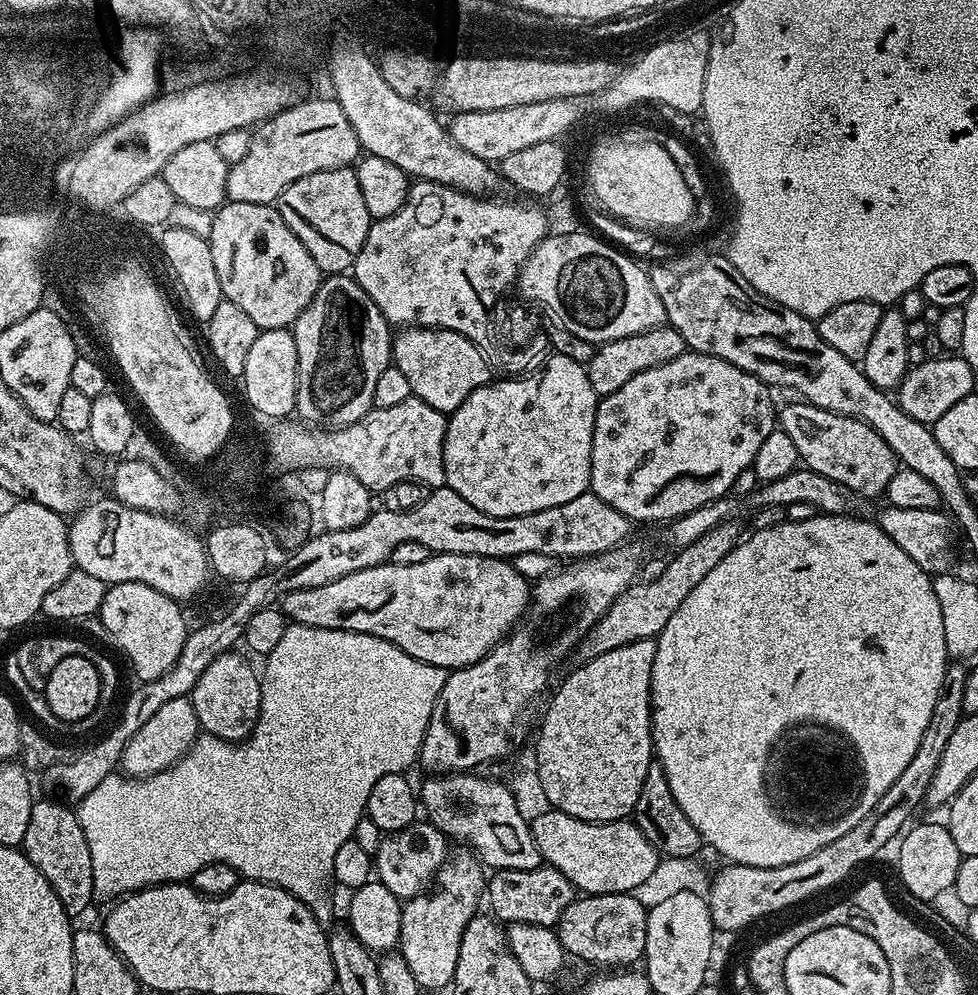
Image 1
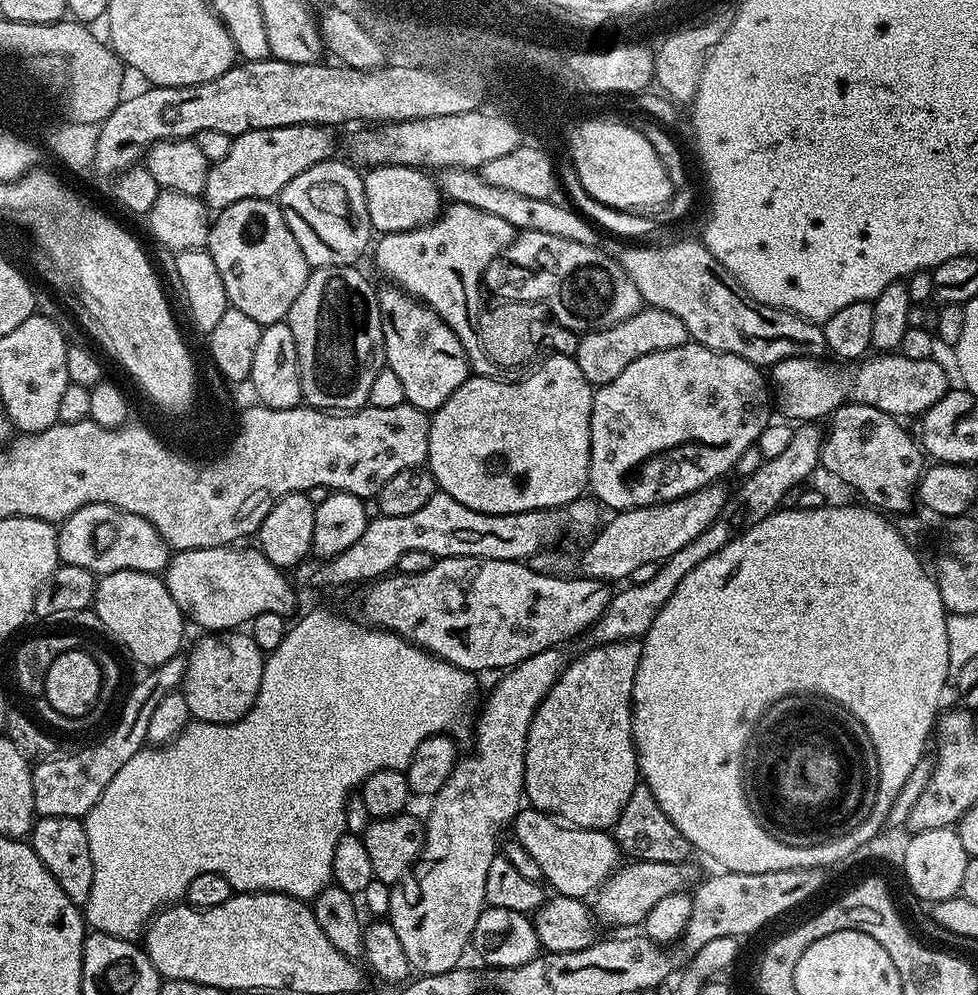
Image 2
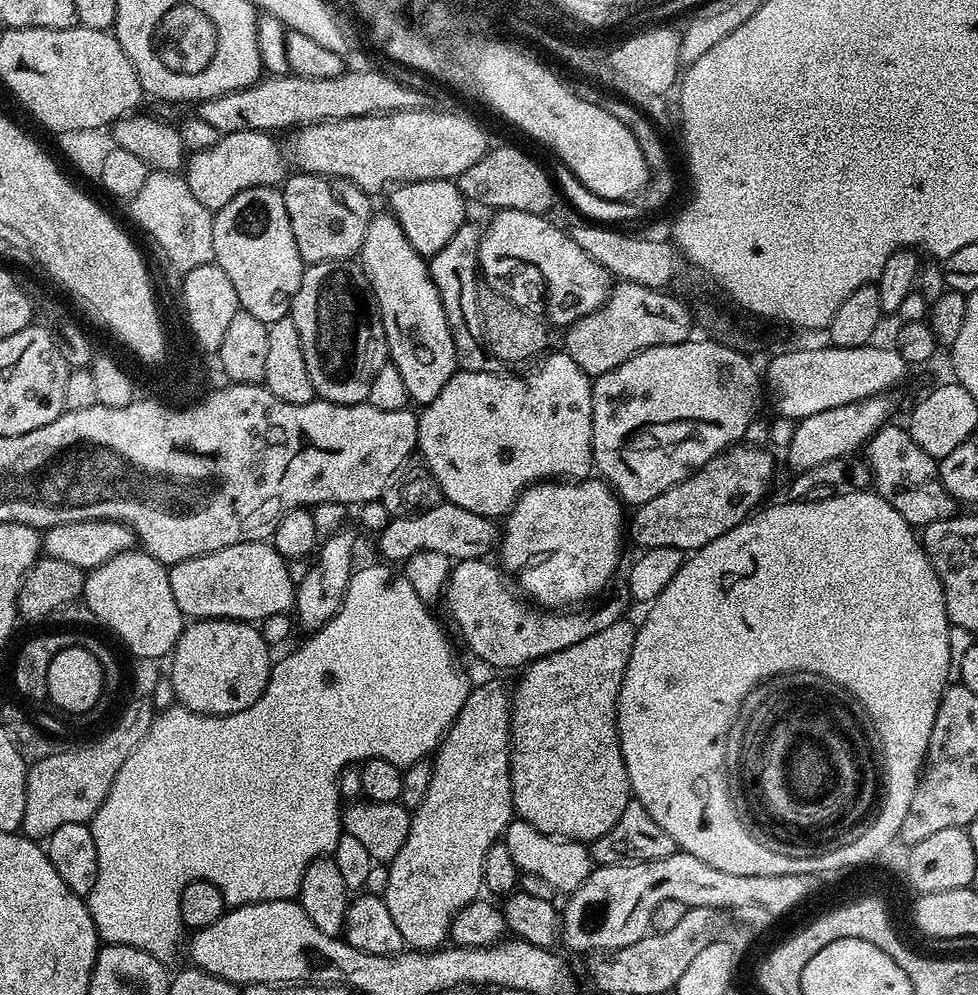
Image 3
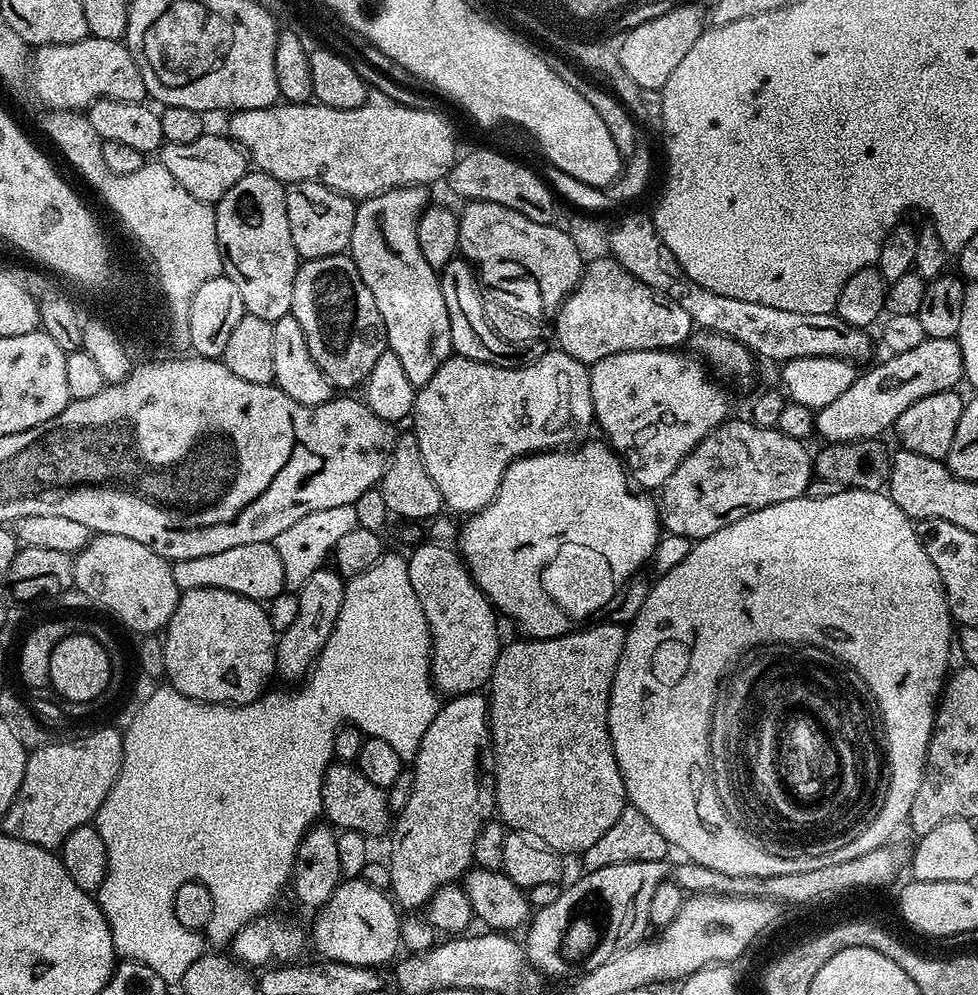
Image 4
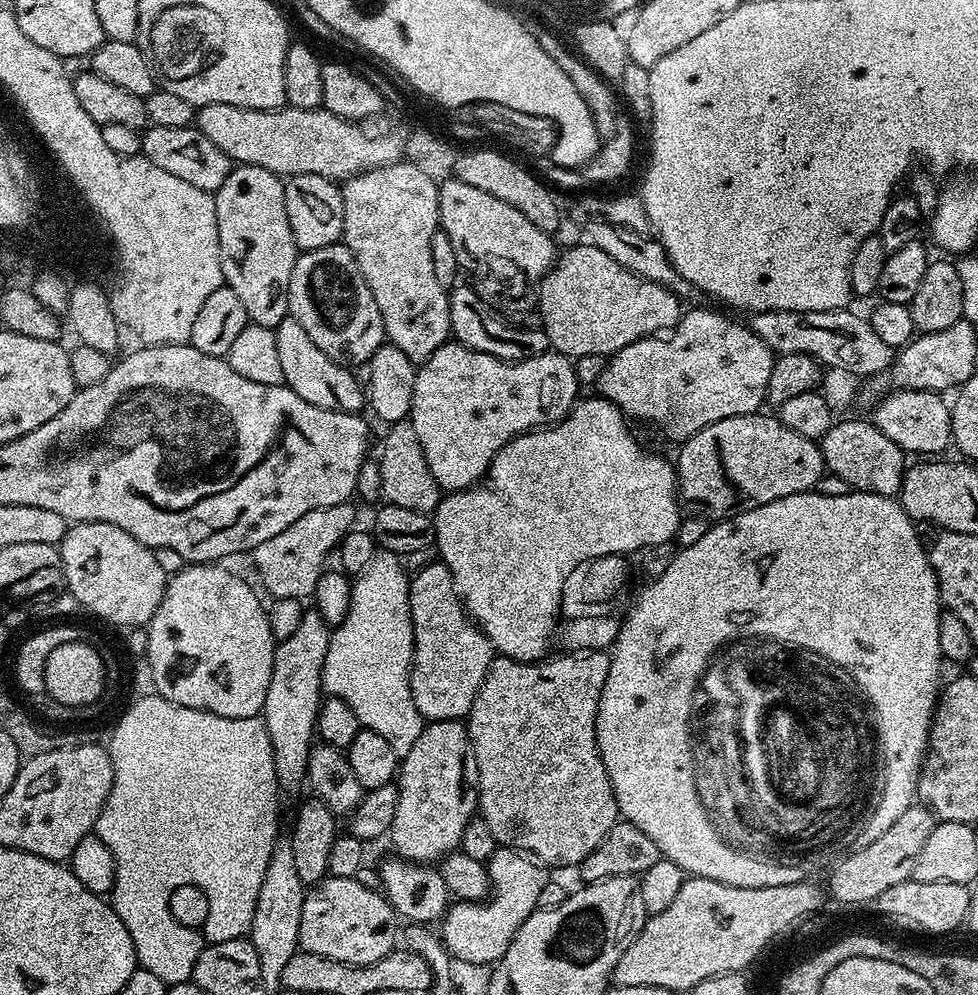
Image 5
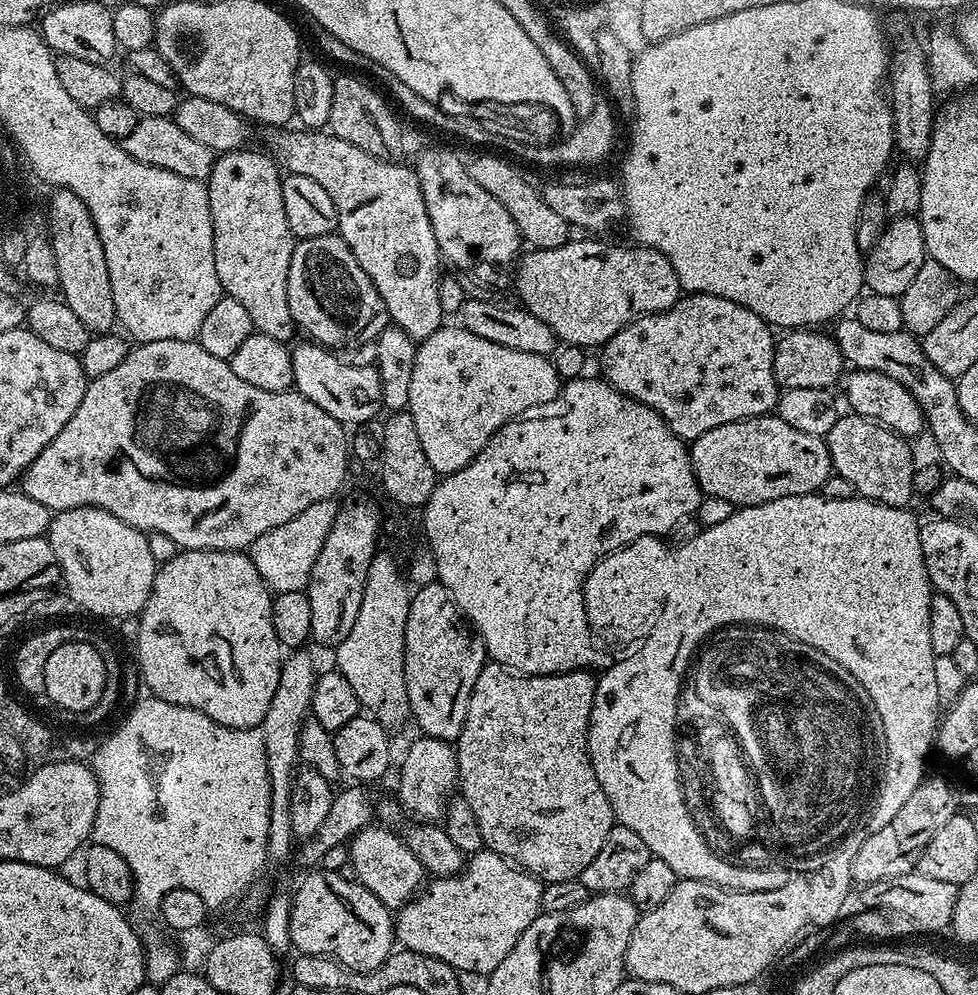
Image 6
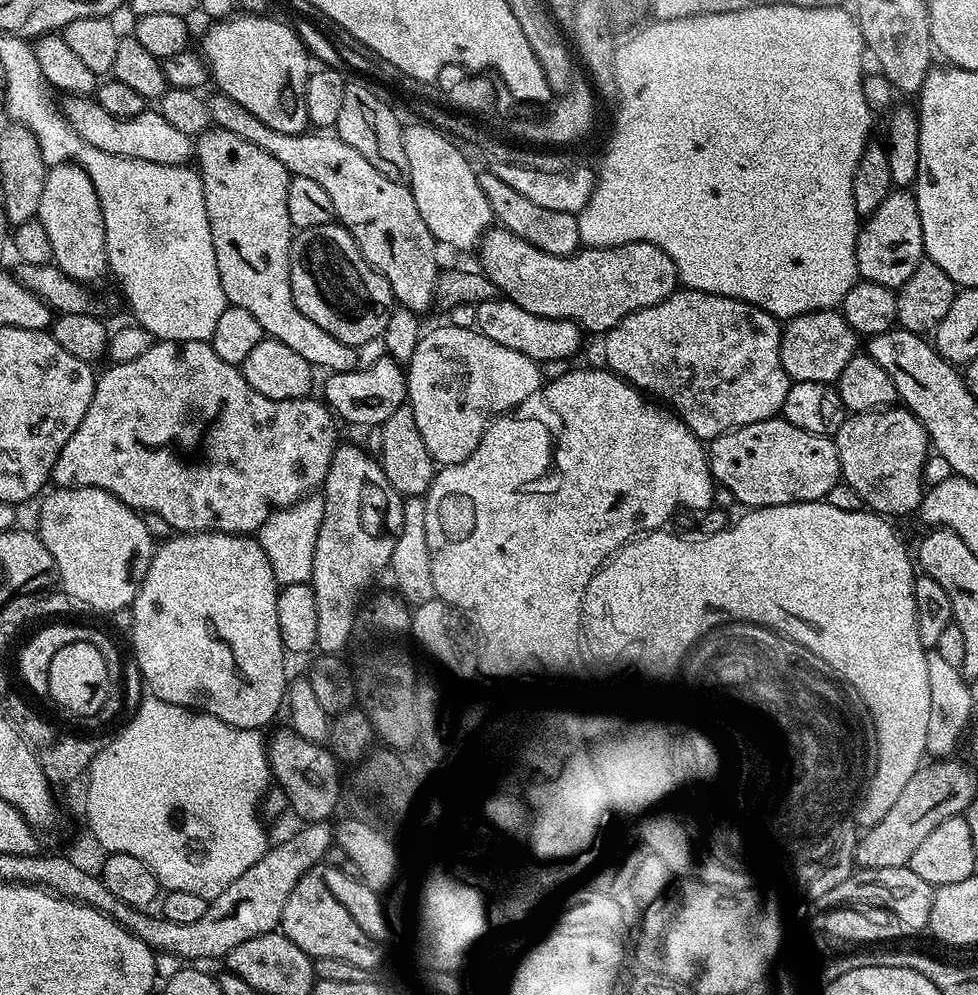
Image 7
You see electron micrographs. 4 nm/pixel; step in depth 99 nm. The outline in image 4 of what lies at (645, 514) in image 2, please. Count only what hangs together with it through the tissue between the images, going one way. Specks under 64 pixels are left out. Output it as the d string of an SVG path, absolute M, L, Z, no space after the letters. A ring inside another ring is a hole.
M732 418L720 424L706 438L702 438L690 454L686 454L678 470L674 470L674 474L670 474L664 483L664 504L662 500L658 508L663 531L674 536L685 536L695 542L722 530L722 526L730 526L730 522L738 522L738 518L746 518L746 514L754 510L805 495L808 483L814 479L814 456L811 451L808 453L808 446L803 440L782 434L777 427L759 428L748 418Z

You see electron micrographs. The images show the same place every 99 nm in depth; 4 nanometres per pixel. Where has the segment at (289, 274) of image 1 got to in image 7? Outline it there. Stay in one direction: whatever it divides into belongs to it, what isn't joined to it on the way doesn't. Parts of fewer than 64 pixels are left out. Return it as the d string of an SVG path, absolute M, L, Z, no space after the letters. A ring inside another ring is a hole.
M209 126L195 137L194 160L204 187L206 214L210 218L210 232L214 242L214 258L218 262L218 278L222 282L222 290L229 305L254 314L265 337L282 342L282 346L290 346L290 350L302 354L302 358L306 358L310 365L355 365L357 349L343 344L338 338L326 334L326 330L314 326L314 322L310 322L310 318L306 318L306 314L298 310L292 297L287 271L288 251L292 249L294 229L290 222L290 210L286 210L286 190L290 179L286 166L282 166L282 162L278 162L274 154L258 150L254 142L246 142L246 138L238 138L238 134L230 134L230 130L215 126Z

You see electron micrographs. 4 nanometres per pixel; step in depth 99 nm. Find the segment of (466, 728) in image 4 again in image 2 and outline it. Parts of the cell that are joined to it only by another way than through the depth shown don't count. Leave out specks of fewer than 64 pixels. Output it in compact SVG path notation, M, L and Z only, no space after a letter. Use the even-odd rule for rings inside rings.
M563 647L542 650L501 675L504 677L493 686L492 693L485 698L480 708L480 717L476 720L476 749L469 756L461 755L457 759L442 790L431 797L432 809L428 812L428 820L426 816L423 821L424 849L410 873L410 880L416 883L416 900L408 892L389 891L386 913L388 923L394 926L394 934L398 934L409 965L417 973L433 976L449 972L463 961L460 959L464 951L469 951L474 922L478 922L486 907L486 874L490 871L490 862L494 862L498 854L496 839L500 831L503 828L505 831L515 820L526 800L524 755L530 722L546 694L556 685L560 673L570 663L569 657L564 657L564 651Z

